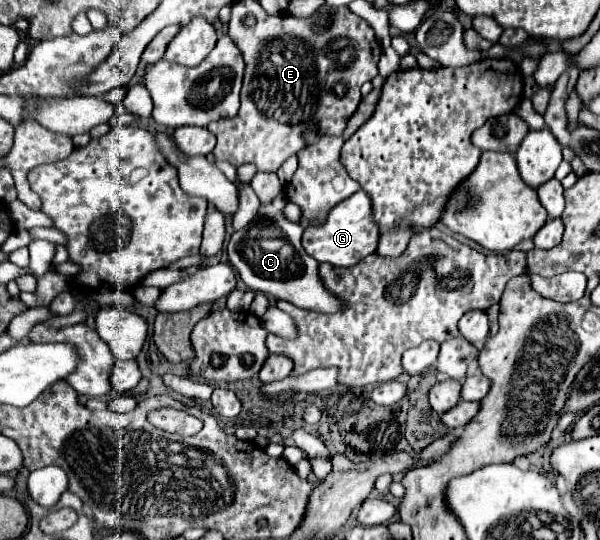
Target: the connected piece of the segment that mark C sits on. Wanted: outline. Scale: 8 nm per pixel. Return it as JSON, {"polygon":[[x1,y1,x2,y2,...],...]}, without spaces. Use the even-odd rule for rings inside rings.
{"polygon":[[281,191,273,201,261,203,257,217,245,229,233,233,227,245,231,265,239,271,243,283,251,291,261,291,265,295,273,295,275,299,289,301,295,307,325,315,343,311,347,303,341,297,335,297,335,293,331,293,329,289,325,289,319,277,319,263,301,247,303,227,283,215,285,205,287,197]]}

